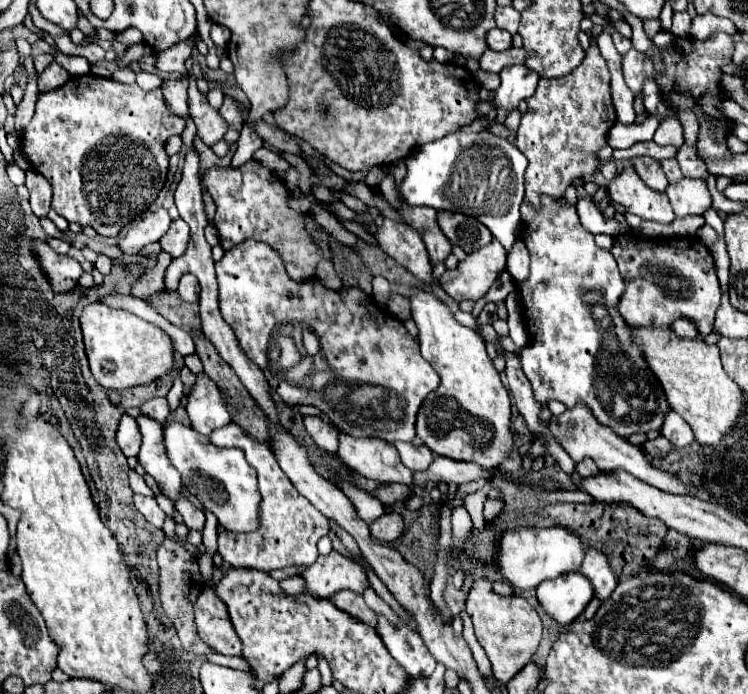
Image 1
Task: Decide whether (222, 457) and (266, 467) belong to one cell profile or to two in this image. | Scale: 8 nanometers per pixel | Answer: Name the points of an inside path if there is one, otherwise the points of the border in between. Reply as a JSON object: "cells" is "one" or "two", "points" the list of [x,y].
{"cells":"two","points":[[209,437],[210,442],[213,442],[216,446],[242,449],[248,464],[257,473],[260,497],[259,526],[254,531],[248,533],[226,530]]}

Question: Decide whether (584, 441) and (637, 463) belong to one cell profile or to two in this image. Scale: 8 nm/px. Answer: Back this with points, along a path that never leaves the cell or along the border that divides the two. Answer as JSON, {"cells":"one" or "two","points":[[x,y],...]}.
{"cells":"one","points":[[610,454]]}

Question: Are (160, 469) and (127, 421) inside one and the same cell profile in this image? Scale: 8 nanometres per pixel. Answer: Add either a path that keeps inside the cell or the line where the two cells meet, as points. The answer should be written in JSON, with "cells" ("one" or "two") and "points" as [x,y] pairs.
{"cells":"two","points":[[136,419],[141,434],[141,448],[137,457]]}

